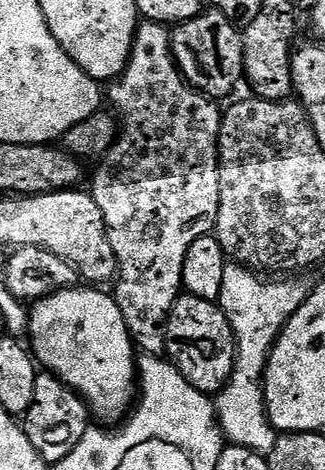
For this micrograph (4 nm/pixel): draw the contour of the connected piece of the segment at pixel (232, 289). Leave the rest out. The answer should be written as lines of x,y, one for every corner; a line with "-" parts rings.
229,264
225,270
217,305
226,310
231,319
231,330
235,334
235,370
214,403
219,424
230,445
270,452
275,447
277,431
267,414
267,401
263,395
267,357
285,323
307,299
309,286
303,282
262,282
259,278
262,277
256,271
242,264

